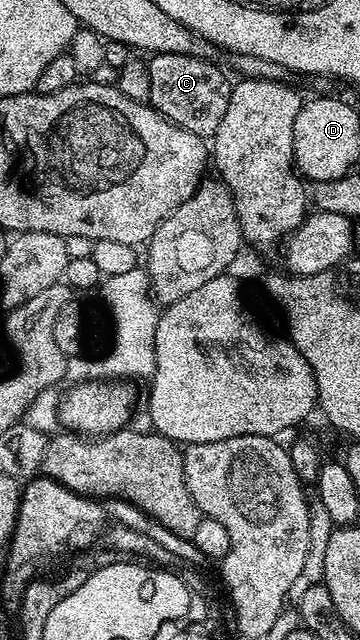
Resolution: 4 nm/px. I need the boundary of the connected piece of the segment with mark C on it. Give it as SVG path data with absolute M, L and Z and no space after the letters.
M182 53L152 55L147 60L148 72L150 73L148 103L157 113L165 115L174 125L201 137L212 136L218 129L218 124L222 122L222 116L226 113L226 105L230 105L230 93L232 92L230 79L227 79L212 62L211 58L199 59L193 55L183 55Z

